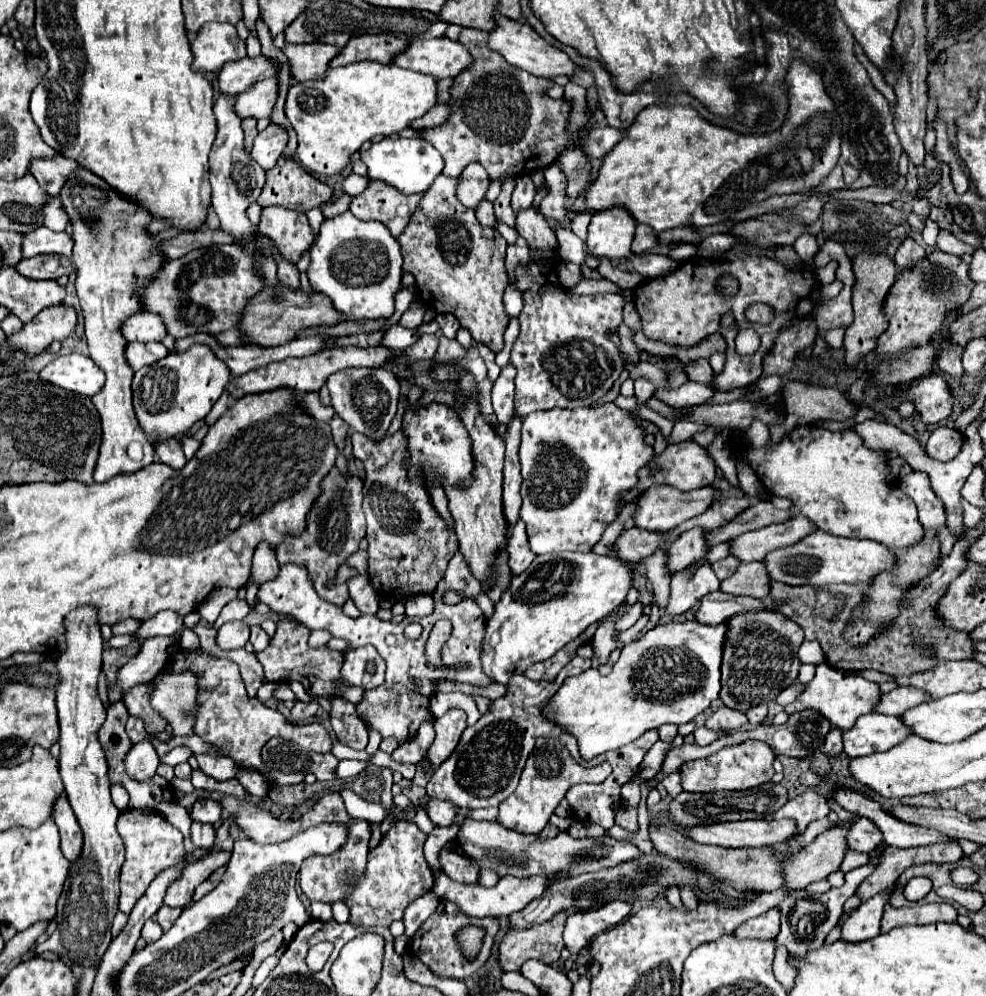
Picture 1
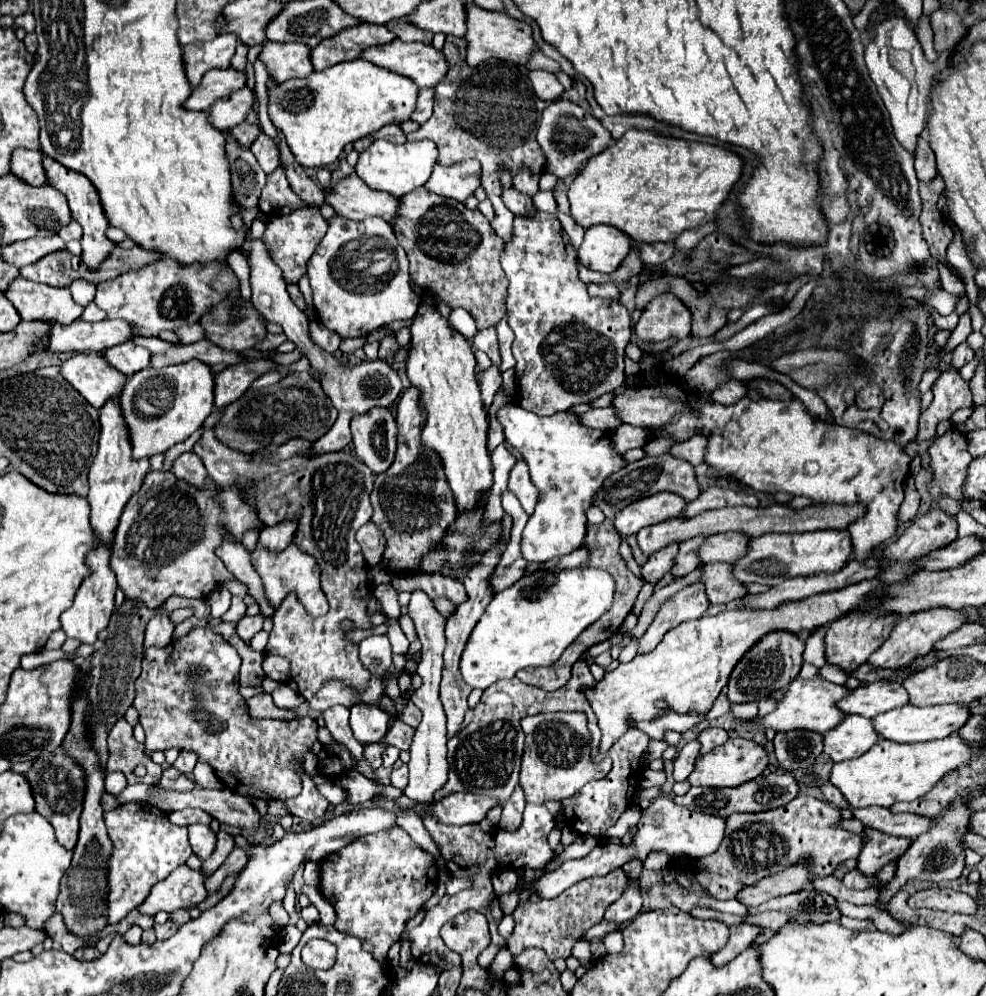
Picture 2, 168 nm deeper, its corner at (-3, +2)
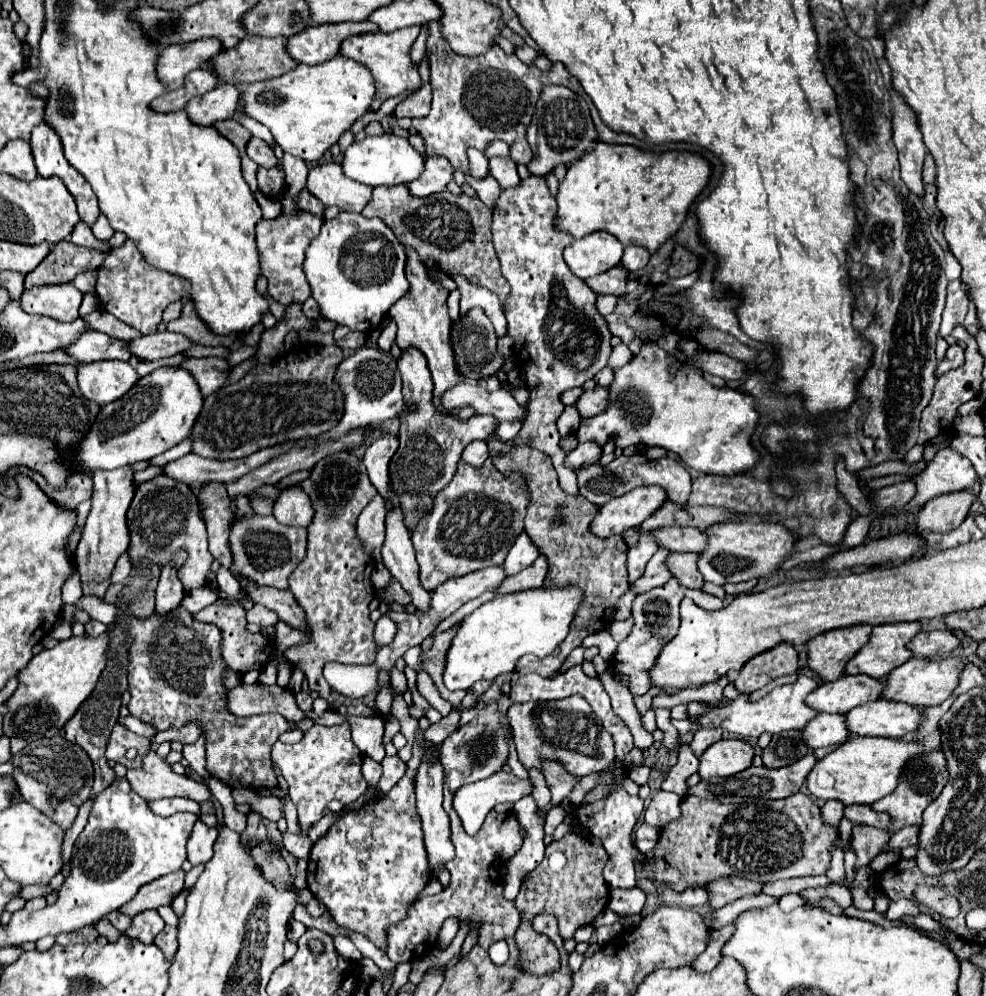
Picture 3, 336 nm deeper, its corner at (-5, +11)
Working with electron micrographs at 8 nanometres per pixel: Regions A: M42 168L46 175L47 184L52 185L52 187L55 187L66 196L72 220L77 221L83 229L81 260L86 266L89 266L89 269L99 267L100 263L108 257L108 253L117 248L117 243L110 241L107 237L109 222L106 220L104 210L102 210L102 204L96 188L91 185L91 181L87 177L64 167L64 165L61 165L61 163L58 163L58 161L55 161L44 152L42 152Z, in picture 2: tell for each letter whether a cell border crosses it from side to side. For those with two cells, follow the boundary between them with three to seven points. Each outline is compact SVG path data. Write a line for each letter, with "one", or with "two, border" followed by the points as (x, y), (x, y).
A: one

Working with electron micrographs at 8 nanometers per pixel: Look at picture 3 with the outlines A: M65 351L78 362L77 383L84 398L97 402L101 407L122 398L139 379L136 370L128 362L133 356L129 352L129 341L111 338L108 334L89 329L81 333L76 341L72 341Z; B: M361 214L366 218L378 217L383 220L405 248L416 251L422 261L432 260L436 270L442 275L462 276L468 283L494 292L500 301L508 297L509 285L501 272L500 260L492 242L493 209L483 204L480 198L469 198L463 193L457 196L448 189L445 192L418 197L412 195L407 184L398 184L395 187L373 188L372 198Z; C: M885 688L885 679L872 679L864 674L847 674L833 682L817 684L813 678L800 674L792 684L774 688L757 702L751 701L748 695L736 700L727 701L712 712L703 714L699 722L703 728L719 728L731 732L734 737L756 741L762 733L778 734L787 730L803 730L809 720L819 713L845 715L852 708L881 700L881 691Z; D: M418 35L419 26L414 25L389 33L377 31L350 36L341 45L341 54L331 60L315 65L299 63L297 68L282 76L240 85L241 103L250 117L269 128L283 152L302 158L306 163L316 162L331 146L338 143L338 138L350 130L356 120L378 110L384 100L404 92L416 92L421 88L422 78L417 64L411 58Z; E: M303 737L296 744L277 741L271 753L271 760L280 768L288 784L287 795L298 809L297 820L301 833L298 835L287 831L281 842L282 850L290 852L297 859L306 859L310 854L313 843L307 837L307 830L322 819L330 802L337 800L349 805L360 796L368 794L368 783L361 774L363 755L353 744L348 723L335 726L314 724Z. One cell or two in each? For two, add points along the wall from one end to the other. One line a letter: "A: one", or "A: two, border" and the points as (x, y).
A: two, border (127, 362), (117, 359), (101, 359), (78, 363)
B: one
C: two, border (818, 684), (804, 699), (818, 713)
D: two, border (340, 54), (362, 63), (371, 73), (375, 81), (375, 97), (371, 103), (373, 110)
E: one

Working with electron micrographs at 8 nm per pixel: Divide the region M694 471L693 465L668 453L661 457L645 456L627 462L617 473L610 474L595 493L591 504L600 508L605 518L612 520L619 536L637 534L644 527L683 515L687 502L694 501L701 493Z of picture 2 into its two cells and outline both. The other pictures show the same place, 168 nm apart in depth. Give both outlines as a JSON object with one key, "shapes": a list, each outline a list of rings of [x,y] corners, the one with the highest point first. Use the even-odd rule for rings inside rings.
{"shapes":[[[[664,453],[661,457],[642,457],[634,462],[627,462],[625,467],[619,469],[617,473],[610,474],[603,481],[602,488],[595,493],[592,498],[592,506],[600,508],[605,518],[609,518],[614,522],[616,514],[624,509],[626,505],[650,497],[655,493],[669,492],[675,493],[686,502],[694,501],[701,493],[697,478],[694,473],[694,466],[683,459],[672,457],[668,453]]],[[[655,493],[621,509],[615,516],[614,529],[621,537],[637,534],[644,527],[683,515],[686,507],[686,500],[675,493]]]]}

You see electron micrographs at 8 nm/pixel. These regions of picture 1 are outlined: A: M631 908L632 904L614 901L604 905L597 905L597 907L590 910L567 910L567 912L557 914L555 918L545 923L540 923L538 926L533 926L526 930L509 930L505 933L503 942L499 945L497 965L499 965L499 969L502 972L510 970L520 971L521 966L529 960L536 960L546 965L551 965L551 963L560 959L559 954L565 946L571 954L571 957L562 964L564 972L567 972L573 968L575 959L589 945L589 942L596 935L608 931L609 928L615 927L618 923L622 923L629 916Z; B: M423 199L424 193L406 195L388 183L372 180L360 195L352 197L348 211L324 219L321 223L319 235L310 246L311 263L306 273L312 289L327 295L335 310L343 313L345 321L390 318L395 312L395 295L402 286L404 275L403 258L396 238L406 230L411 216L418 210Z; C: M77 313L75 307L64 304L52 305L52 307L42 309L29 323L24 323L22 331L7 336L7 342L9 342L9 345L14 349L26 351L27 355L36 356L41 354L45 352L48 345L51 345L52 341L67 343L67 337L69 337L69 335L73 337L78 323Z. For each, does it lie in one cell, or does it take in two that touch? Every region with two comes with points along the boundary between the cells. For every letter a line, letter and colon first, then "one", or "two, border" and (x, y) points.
A: two, border (576, 911), (571, 912), (565, 918), (561, 933), (564, 945)
B: two, border (349, 210), (362, 220), (378, 220), (395, 238)
C: one

